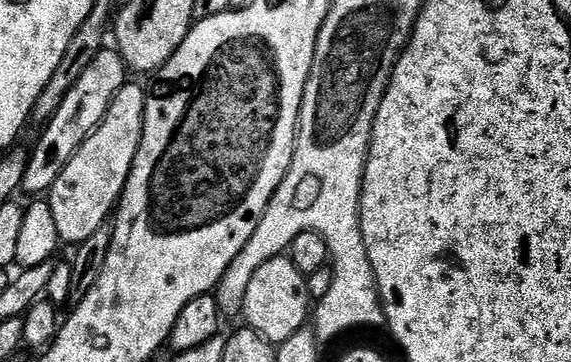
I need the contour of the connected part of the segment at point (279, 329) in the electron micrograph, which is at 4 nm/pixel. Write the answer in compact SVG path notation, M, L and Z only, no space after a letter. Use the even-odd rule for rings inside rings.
M289 257L264 261L264 265L252 273L252 281L248 281L248 289L244 293L242 315L246 319L245 326L275 345L288 341L288 337L307 326L312 315L312 300L306 282L307 276L292 265Z

